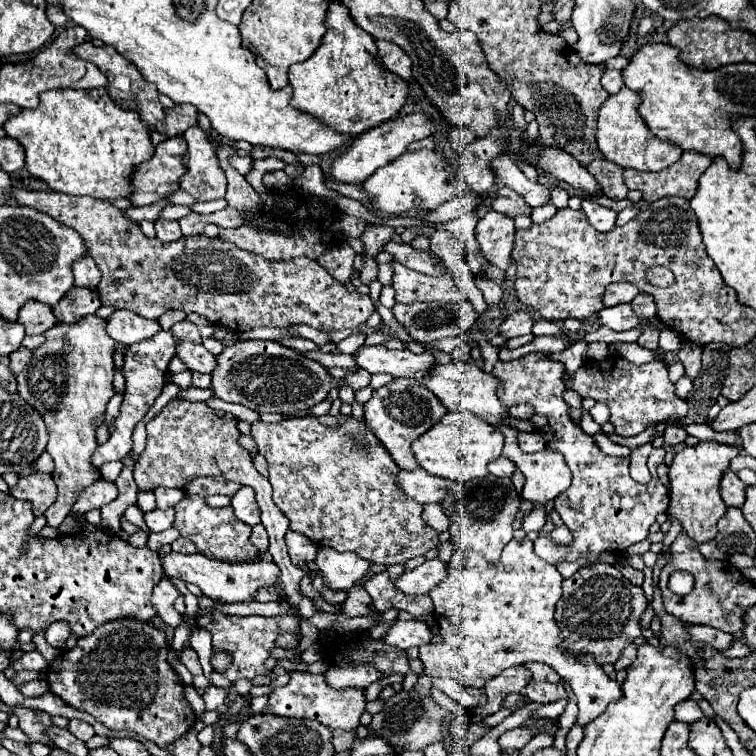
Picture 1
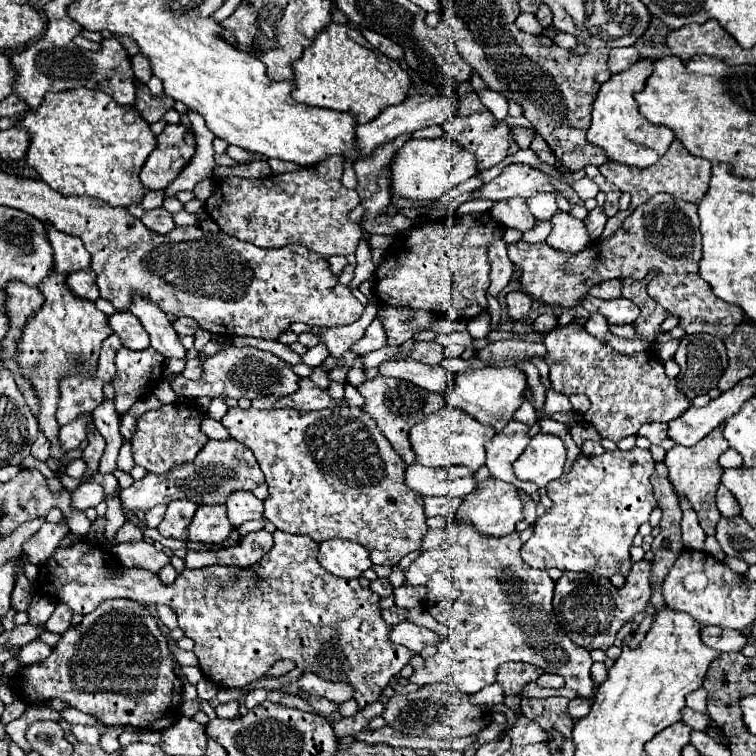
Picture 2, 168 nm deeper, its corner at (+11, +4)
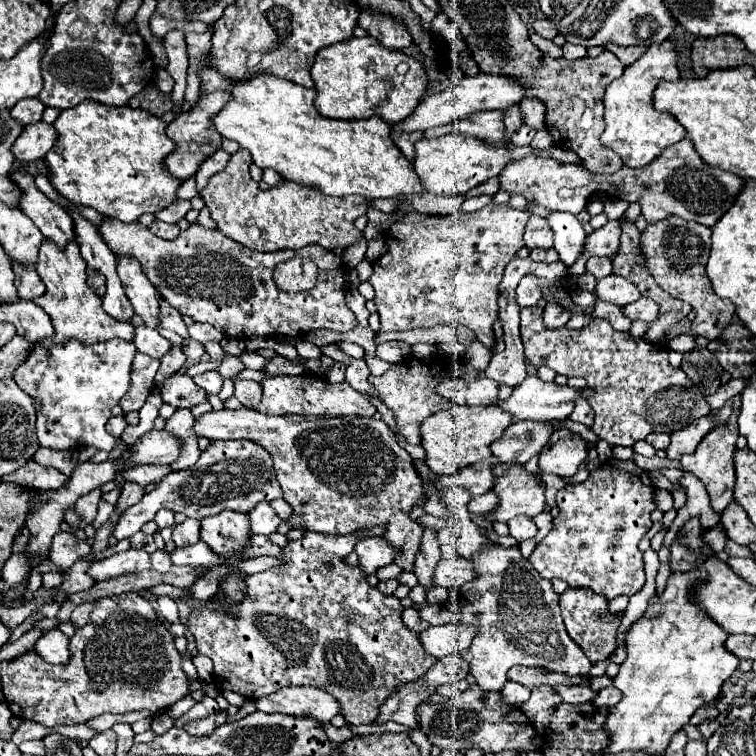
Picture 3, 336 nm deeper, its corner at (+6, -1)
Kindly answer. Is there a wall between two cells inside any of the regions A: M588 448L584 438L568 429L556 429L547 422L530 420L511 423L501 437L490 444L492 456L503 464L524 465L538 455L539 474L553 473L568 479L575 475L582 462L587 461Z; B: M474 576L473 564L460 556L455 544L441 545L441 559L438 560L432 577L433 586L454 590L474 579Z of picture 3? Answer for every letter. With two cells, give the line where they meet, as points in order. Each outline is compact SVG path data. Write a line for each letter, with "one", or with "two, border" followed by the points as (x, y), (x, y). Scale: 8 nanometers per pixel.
A: two, border (555, 428), (550, 433), (547, 442), (538, 455)
B: one

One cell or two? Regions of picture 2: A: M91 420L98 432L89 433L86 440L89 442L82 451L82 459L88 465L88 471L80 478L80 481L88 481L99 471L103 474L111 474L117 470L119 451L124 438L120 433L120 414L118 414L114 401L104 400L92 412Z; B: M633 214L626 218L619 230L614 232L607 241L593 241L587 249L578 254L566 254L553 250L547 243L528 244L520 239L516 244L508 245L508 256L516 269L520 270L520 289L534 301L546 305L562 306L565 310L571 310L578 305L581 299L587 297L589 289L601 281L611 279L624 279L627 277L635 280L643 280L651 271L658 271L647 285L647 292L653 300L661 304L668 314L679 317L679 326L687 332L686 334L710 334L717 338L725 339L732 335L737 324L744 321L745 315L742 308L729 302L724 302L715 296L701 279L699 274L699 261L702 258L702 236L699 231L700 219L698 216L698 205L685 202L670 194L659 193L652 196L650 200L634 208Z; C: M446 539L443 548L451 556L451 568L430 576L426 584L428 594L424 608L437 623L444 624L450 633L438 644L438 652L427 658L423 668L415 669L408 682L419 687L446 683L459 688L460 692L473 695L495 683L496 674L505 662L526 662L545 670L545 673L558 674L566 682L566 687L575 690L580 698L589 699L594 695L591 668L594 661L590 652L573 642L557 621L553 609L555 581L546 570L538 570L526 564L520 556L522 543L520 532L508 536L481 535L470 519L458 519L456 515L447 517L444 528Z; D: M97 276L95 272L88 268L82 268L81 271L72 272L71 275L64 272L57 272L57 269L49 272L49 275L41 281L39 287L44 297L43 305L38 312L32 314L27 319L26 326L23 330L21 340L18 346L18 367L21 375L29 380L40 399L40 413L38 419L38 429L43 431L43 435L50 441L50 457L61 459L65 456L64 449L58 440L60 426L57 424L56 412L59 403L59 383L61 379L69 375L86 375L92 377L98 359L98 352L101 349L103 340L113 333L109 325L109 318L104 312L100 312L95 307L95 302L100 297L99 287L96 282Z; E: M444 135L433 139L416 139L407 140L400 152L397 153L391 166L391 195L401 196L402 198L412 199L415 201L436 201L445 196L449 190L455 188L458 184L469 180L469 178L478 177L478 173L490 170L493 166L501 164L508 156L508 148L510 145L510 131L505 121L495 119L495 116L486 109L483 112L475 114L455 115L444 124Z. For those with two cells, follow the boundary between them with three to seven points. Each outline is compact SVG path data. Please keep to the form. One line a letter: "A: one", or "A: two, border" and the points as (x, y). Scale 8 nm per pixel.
A: two, border (98, 430), (105, 443), (103, 453), (98, 462), (98, 470)
B: one
C: one
D: two, border (68, 275), (65, 282), (69, 288), (75, 294), (89, 299), (93, 303)
E: two, border (444, 135), (474, 155), (476, 167), (479, 171)

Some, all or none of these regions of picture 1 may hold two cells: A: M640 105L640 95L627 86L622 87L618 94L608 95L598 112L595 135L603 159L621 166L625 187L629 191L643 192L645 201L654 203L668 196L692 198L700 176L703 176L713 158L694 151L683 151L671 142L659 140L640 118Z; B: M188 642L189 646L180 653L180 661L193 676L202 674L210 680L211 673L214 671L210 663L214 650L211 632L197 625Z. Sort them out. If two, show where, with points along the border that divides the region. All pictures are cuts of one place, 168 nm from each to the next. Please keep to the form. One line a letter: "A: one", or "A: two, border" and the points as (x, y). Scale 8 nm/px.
A: two, border (683, 151), (675, 161), (664, 169), (649, 171), (632, 168), (624, 169)
B: two, border (190, 645), (197, 655), (202, 674)

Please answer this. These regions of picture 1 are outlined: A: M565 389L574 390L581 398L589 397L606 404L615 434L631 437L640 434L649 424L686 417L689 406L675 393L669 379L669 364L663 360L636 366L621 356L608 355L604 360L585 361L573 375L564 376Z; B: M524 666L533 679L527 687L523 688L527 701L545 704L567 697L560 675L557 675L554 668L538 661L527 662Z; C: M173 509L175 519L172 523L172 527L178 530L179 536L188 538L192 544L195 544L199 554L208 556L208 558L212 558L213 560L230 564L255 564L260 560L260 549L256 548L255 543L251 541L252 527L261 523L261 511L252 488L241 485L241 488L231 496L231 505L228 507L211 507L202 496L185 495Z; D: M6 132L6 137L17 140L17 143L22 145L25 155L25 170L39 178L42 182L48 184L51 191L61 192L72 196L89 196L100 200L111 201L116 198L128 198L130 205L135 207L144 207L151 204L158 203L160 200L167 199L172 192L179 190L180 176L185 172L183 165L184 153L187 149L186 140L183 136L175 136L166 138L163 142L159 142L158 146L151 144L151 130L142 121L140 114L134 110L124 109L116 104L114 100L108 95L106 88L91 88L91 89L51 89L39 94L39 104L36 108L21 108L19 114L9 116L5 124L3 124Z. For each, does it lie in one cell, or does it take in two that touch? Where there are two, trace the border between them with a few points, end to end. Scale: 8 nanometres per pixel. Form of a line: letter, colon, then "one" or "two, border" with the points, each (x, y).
A: one
B: two, border (533, 679), (547, 680), (560, 682)
C: two, border (231, 505), (233, 514), (238, 519), (253, 526)
D: two, border (155, 147), (153, 153), (138, 164), (129, 175), (131, 191), (127, 197)

